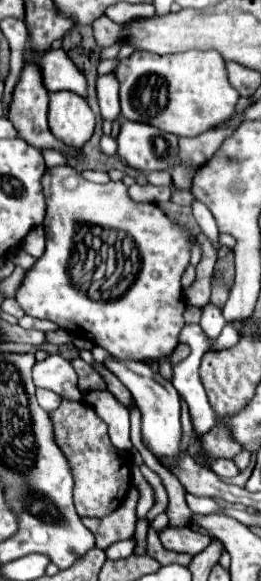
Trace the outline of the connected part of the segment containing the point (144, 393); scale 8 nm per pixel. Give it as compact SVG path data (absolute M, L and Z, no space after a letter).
M107 357L105 367L117 375L117 379L131 391L141 415L141 439L147 445L147 449L153 455L165 455L169 463L177 463L177 453L181 445L181 421L179 421L179 393L171 385L171 381L163 379L159 373L155 373L147 363L143 361L131 361L131 359L117 359Z

